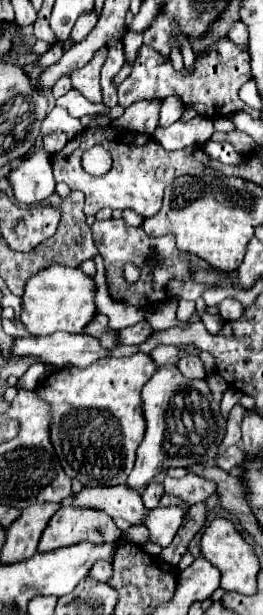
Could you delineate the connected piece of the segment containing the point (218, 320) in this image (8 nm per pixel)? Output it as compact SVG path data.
M196 310L195 313L197 315L206 314L206 315L201 315L201 320L210 333L217 333L221 329L221 326L223 326L224 324L224 320L221 317L216 317L219 316L217 314L209 315L208 313L199 310Z

